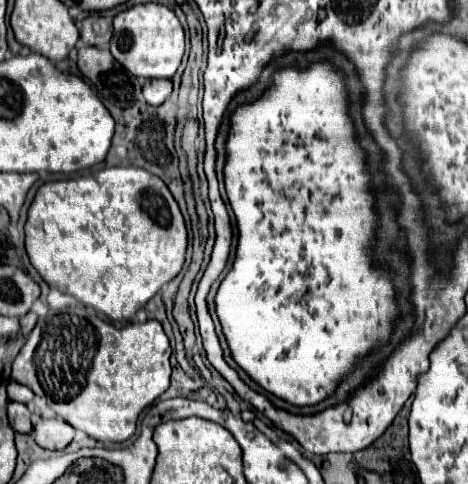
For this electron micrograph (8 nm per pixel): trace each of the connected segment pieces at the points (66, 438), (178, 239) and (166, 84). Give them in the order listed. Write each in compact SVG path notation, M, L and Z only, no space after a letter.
M41 419L39 423L35 423L33 429L33 437L35 441L45 447L45 449L65 449L71 441L73 441L75 429L63 421L63 419Z
M107 167L87 177L41 185L29 207L25 249L31 265L49 287L75 297L113 321L127 321L181 271L187 251L187 227L177 201L157 175L139 167Z
M145 79L143 81L143 95L149 105L161 105L171 95L173 83L171 79Z

